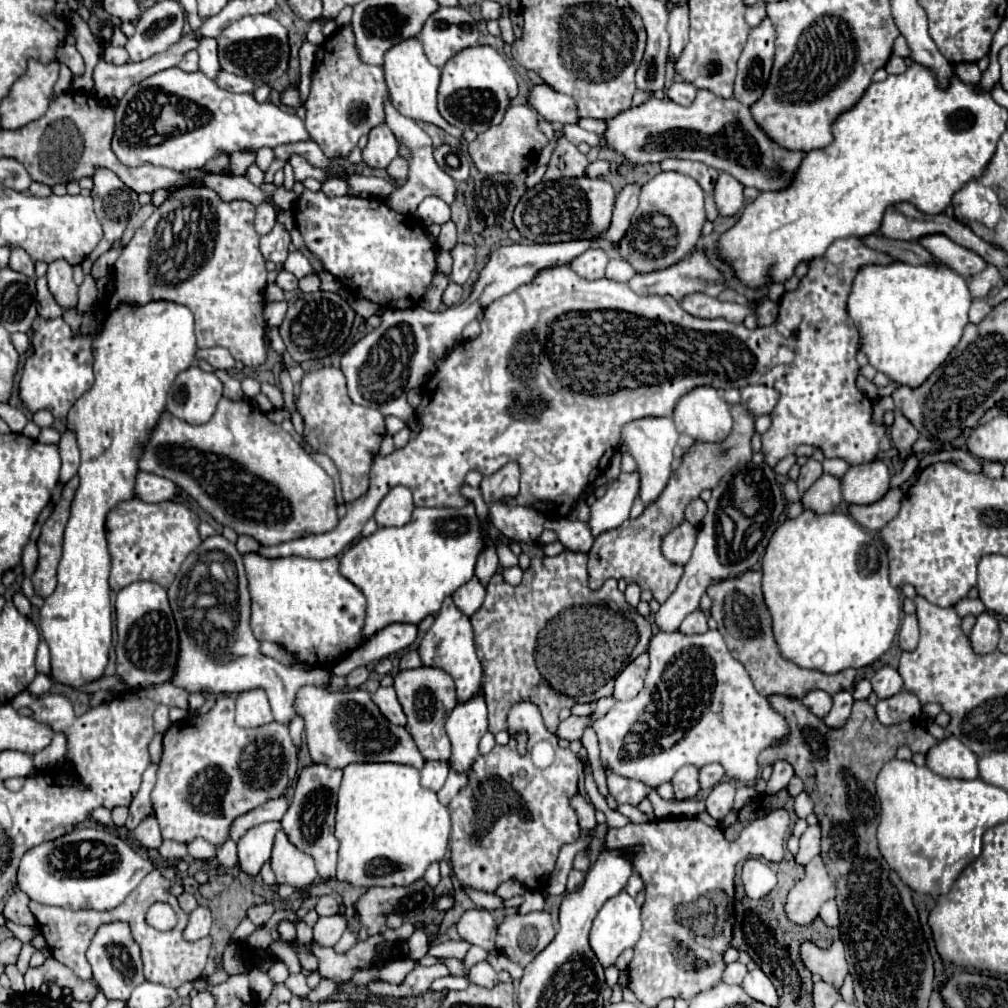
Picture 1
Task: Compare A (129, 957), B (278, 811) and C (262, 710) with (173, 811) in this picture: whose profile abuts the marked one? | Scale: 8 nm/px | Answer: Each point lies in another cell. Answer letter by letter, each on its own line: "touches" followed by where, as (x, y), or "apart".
A: apart
B: touches (251, 811)
C: touches (245, 727)

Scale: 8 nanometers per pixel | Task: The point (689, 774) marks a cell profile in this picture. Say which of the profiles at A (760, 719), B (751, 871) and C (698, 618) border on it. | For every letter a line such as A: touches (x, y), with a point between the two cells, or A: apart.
A: touches (682, 766)
B: apart
C: apart

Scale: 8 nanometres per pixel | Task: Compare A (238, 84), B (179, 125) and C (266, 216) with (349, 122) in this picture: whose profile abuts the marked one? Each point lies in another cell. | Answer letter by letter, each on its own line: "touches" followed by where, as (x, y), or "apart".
A: apart
B: touches (306, 130)
C: apart

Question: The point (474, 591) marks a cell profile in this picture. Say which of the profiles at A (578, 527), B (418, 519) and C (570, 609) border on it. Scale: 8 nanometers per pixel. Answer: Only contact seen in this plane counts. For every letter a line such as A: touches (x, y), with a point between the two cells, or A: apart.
A: apart
B: touches (462, 584)
C: touches (481, 604)

